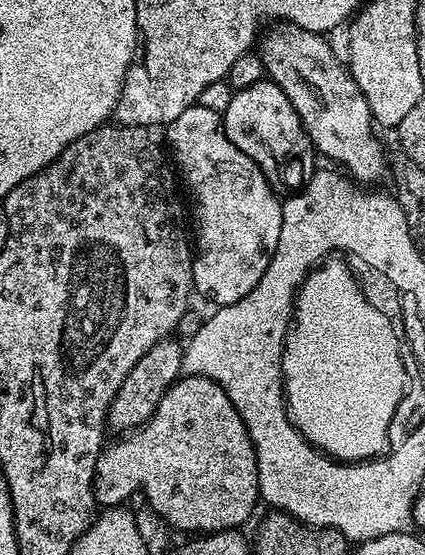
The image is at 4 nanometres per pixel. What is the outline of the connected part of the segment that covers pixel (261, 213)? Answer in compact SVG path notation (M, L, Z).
M197 104L186 108L180 116L172 122L167 123L166 131L168 130L168 146L167 149L172 149L171 157L174 159L175 169L184 177L184 182L188 185L188 194L192 197L192 202L196 205L196 222L200 225L200 235L195 235L194 238L194 257L192 259L192 285L197 295L201 294L204 298L209 298L210 301L216 302L217 307L229 306L238 300L242 300L242 296L246 296L258 284L258 280L262 280L262 272L266 272L266 268L270 264L270 260L274 256L274 252L278 248L278 232L282 232L282 198L277 191L273 190L272 186L266 180L266 176L258 168L258 164L254 164L254 160L250 160L250 156L246 156L246 152L242 152L238 148L234 148L234 144L226 136L224 131L224 123L221 115L216 114L208 106Z

